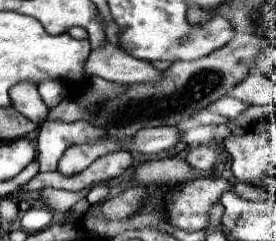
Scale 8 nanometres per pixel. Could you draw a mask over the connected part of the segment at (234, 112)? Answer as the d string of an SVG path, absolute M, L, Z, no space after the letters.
M224 96L224 98L220 98L214 106L210 106L210 110L214 110L214 112L226 116L228 120L238 118L246 108L248 108L246 104L242 104L240 100L234 100L234 98L230 98L230 96Z

